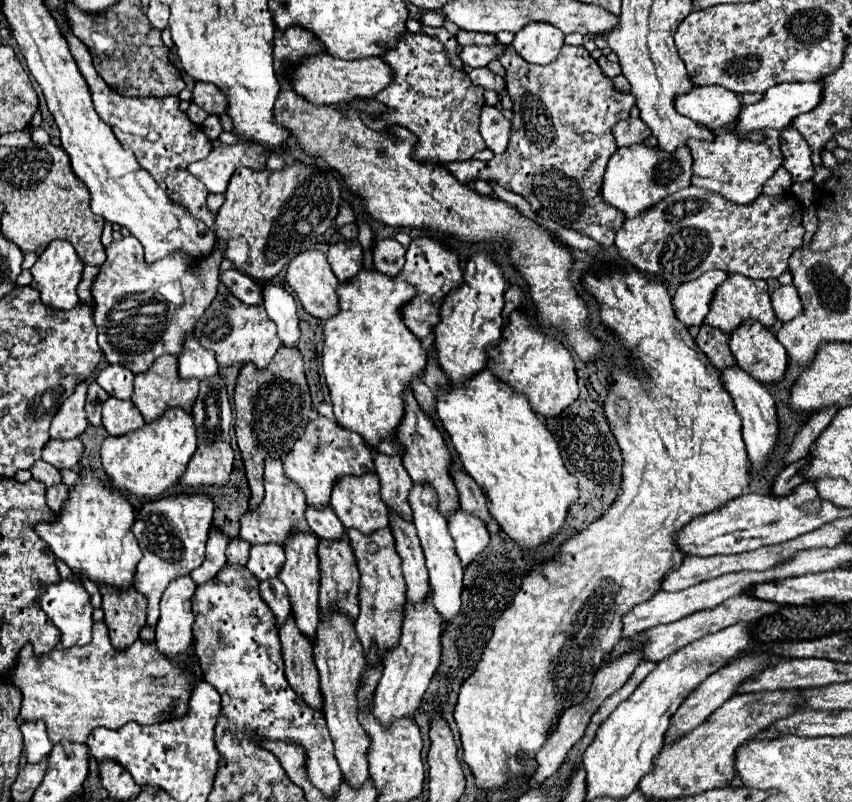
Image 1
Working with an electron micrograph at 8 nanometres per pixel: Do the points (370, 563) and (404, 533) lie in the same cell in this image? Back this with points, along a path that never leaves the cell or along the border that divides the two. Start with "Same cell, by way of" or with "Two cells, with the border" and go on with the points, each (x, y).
Two cells, with the border (389, 527), (395, 538), (396, 550), (398, 551), (398, 554), (401, 558), (401, 571), (404, 575), (404, 580), (407, 588), (407, 601)

